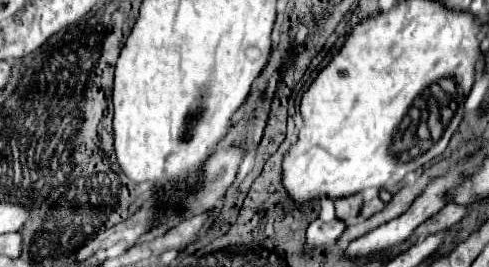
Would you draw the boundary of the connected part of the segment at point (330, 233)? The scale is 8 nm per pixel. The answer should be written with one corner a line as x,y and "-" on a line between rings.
315,219
309,227
307,227
307,245
311,249
315,247
331,247
337,243
339,235
343,235
345,231
345,223
339,219
333,219
329,223
323,223
321,219

